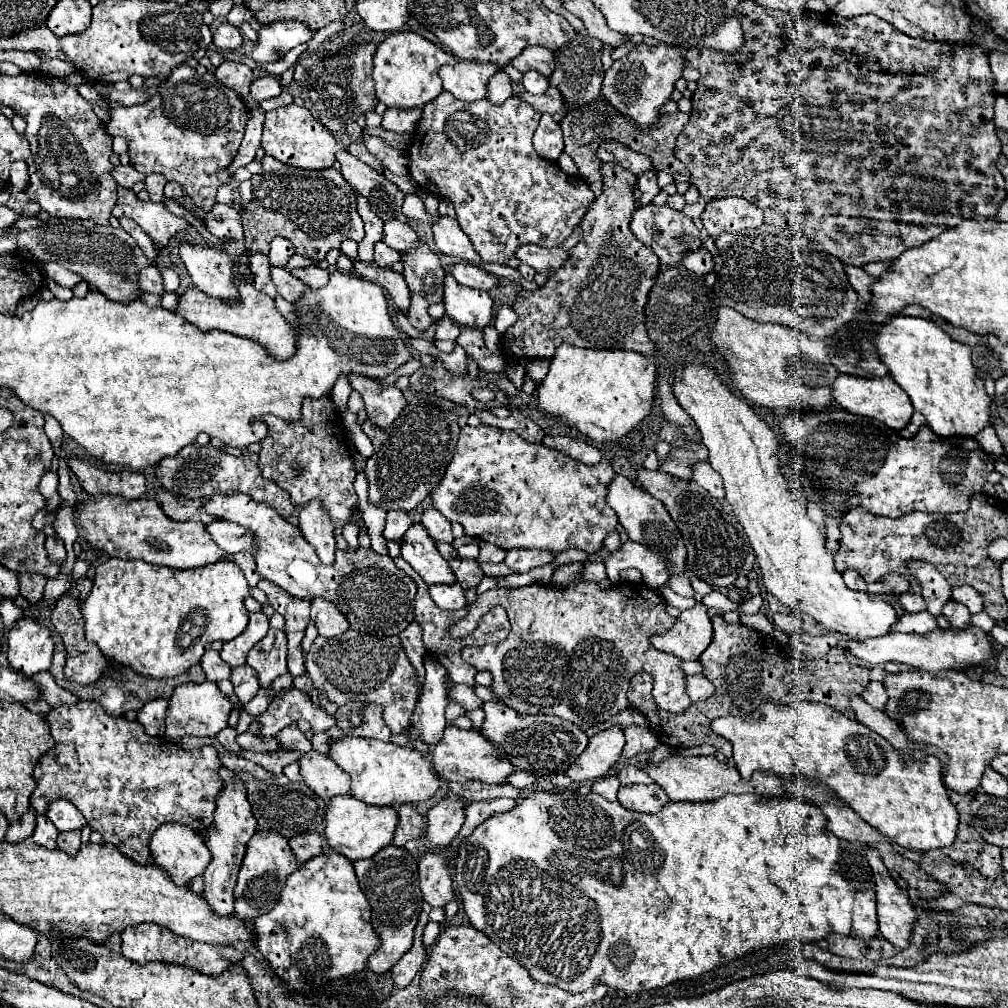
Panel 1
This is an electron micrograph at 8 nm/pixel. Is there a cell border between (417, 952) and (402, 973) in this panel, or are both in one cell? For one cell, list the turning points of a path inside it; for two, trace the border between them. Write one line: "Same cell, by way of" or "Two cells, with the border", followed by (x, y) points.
Same cell, by way of (404, 963)

